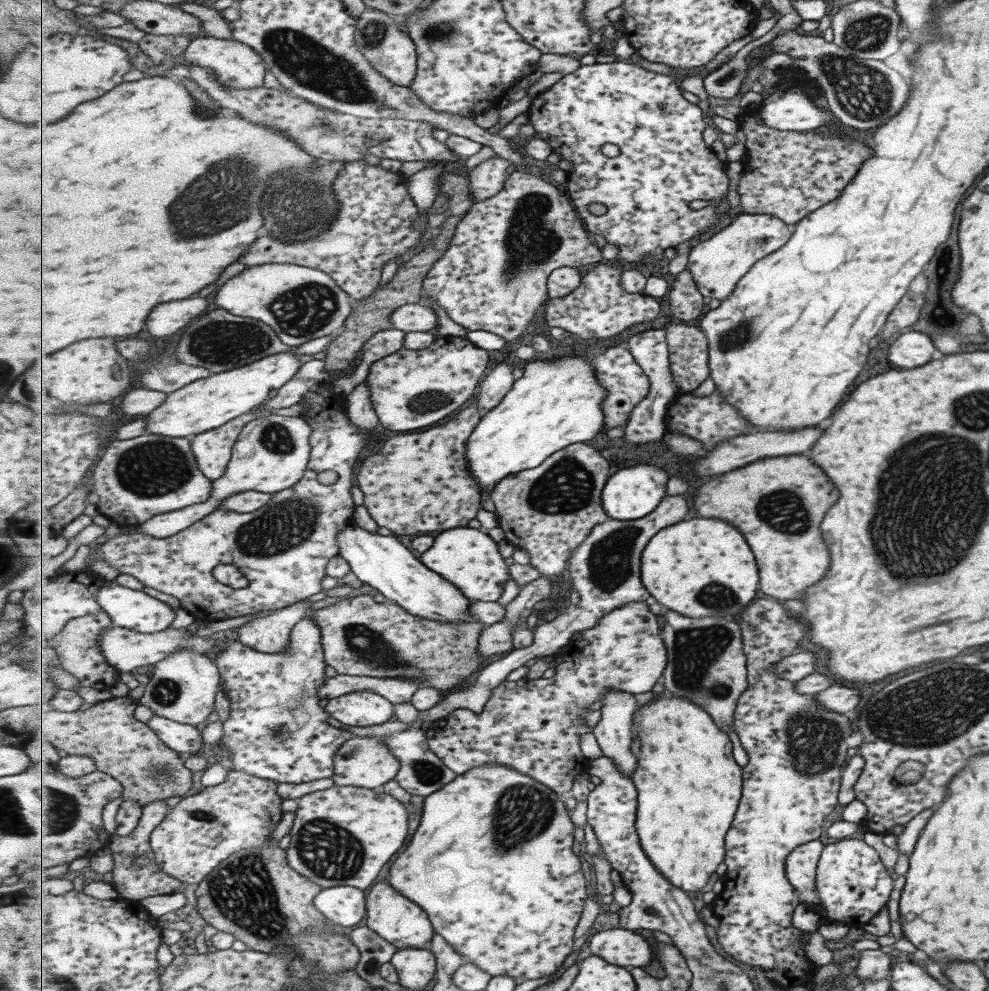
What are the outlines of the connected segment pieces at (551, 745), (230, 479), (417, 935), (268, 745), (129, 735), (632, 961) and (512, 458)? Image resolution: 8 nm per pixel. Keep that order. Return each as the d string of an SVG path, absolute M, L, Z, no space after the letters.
M635 601L617 607L594 628L582 631L578 639L571 641L555 655L562 661L555 668L557 671L554 678L526 680L521 686L507 680L493 689L483 712L459 708L432 721L425 727L430 750L458 775L485 764L503 764L549 786L562 797L571 794L575 780L589 772L592 766L592 761L585 758L581 750L583 737L593 735L594 732L594 729L587 729L587 713L591 710L591 704L601 702L605 692L613 689L625 690L629 694L649 692L666 672L668 651L662 638L662 619L651 612L649 602Z
M279 414L259 417L251 421L242 430L235 443L234 452L225 476L214 481L214 491L207 502L154 516L146 523L137 526L137 533L147 534L153 538L169 538L193 527L200 520L219 510L223 499L237 495L239 492L257 491L274 495L294 487L305 475L310 466L312 453L311 435L314 430L303 416L291 417Z
M389 880L379 881L379 884L375 884L374 888L371 888L371 892L368 893L366 925L371 930L375 930L381 938L385 938L393 946L397 946L398 950L403 950L403 948L429 948L436 930L427 912L419 904L415 904L415 901L409 900L397 889L393 889L388 883Z
M309 614L295 626L290 648L283 653L264 654L257 649L248 648L238 640L227 644L227 647L215 656L216 665L225 680L223 692L230 701L230 715L223 722L221 742L232 754L231 768L278 783L291 784L331 778L335 774L335 756L350 738L343 729L327 723L330 714L320 695L320 689L327 678L326 655L322 641L321 626L315 617Z
M117 697L75 712L37 713L28 724L27 737L49 742L64 755L93 758L97 770L110 773L124 786L123 801L135 799L145 806L189 792L195 781L193 772L187 769L182 754L167 746L148 723L135 718L138 703L129 697Z
M613 926L592 936L589 942L591 954L602 956L611 964L641 970L655 960L651 944L631 929Z
M575 352L557 359L542 360L537 355L535 361L527 362L523 376L515 381L513 388L499 406L482 416L475 432L467 440L467 448L469 448L467 459L469 459L471 473L479 481L481 492L488 493L488 497L483 500L483 508L495 513L496 506L492 494L501 479L521 471L541 467L555 452L562 451L572 444L597 438L599 432L606 428L606 416L602 405L607 396L609 391L599 383L593 358L589 356Z

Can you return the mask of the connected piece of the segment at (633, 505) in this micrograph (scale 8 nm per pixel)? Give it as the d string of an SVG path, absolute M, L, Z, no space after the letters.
M635 464L621 472L613 473L603 491L603 506L615 520L639 520L651 514L667 496L669 476L655 464Z

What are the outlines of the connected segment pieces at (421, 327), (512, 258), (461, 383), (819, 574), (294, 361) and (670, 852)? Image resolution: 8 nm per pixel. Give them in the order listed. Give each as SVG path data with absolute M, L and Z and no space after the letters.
M413 303L399 307L391 315L393 329L410 334L430 334L439 326L439 316L431 306Z
M512 170L497 196L475 203L459 222L451 247L425 279L425 294L437 299L453 321L467 330L487 330L503 336L510 343L520 339L533 322L535 312L549 302L549 274L559 268L576 268L596 262L604 262L603 252L593 242L572 199L541 173Z
M444 335L429 348L403 348L369 368L365 381L371 385L371 399L379 422L389 430L427 429L459 410L477 394L479 380L489 368L489 352L475 346L467 337Z
M781 456L781 458L771 458L771 460L759 460L759 464L749 464L747 468L739 468L735 472L727 472L725 476L719 476L719 478L703 484L697 490L693 506L697 510L697 516L703 516L703 518L721 518L721 520L727 520L729 524L735 524L741 532L747 532L747 540L751 540L751 548L755 548L755 556L759 556L759 568L761 568L761 580L763 580L760 590L764 596L775 597L781 600L801 600L803 595L806 594L806 590L811 586L815 586L815 583L823 578L827 567L829 567L829 550L827 550L827 546L821 540L819 522L824 517L823 514L827 512L827 508L834 506L835 500L838 502L839 495L840 493L834 482L830 480L826 473L823 474L821 468L817 468L813 462L809 462L809 458L805 458L805 456Z
M292 351L273 354L253 364L247 364L235 370L211 374L209 377L192 382L187 386L168 394L167 400L160 404L147 417L147 432L161 436L181 439L195 436L237 419L238 416L253 412L268 402L271 390L286 386L302 370L297 354Z
M663 694L659 696L653 696L647 703L640 706L636 710L637 715L633 720L633 726L635 732L633 736L637 738L641 745L641 751L638 756L637 770L632 774L631 778L638 788L638 833L642 842L643 848L646 850L647 856L650 857L651 862L655 864L655 868L659 869L659 872L663 873L663 876L667 877L667 880L671 880L676 888L682 889L684 892L699 892L701 888L705 888L711 880L711 876L717 872L717 868L725 861L727 856L727 850L725 850L725 836L735 820L735 814L739 810L739 802L743 798L743 774L744 767L739 766L733 758L733 742L731 738L727 736L722 728L719 728L719 724L714 720L712 714L704 708L701 708L699 704L689 700L689 698L683 698L683 696L671 696L665 697Z

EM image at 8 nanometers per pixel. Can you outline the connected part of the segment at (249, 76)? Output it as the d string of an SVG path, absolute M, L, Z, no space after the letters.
M199 37L191 42L184 52L182 59L188 64L197 64L213 70L223 86L229 88L259 88L265 86L267 65L263 57L252 47L238 40L219 39L214 37Z

